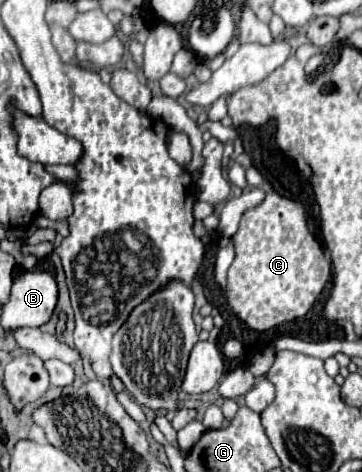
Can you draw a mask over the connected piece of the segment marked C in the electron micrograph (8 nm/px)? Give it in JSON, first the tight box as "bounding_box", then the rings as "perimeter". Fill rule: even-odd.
{"bounding_box":[219,191,331,331],"perimeter":[[[269,191],[261,205],[243,213],[235,235],[219,241],[235,247],[235,259],[227,273],[229,307],[255,331],[303,317],[331,279],[331,261],[309,233],[303,205],[275,191]]]}

